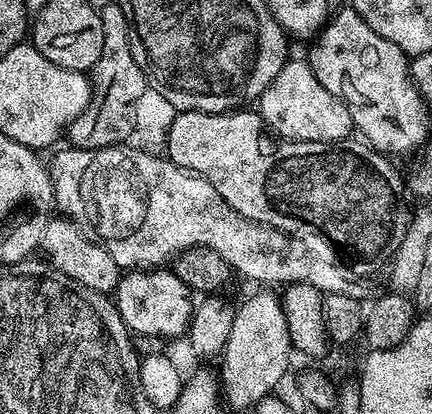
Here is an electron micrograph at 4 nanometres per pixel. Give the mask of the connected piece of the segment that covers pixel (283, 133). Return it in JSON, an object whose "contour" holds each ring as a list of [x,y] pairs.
{"contour":[[[290,59],[262,90],[258,104],[258,112],[265,126],[277,138],[285,141],[309,141],[329,145],[331,141],[349,140],[354,133],[352,116],[344,100],[326,91],[326,87],[318,83],[318,75],[314,75],[304,59]]]}

